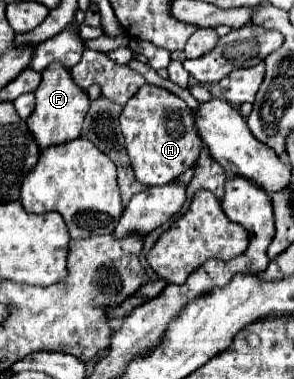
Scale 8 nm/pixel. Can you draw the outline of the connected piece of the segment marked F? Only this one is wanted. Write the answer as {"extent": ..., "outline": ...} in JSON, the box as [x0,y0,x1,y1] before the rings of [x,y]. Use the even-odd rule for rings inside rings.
{"extent":[26,61,90,149],"outline":[[[54,61],[54,65],[48,65],[42,71],[42,83],[36,89],[36,109],[26,123],[34,133],[40,149],[46,149],[50,145],[68,143],[80,137],[82,121],[88,109],[90,109],[88,93],[84,89],[78,89],[78,85],[74,85],[74,79],[64,65],[58,65],[58,61]]]}

